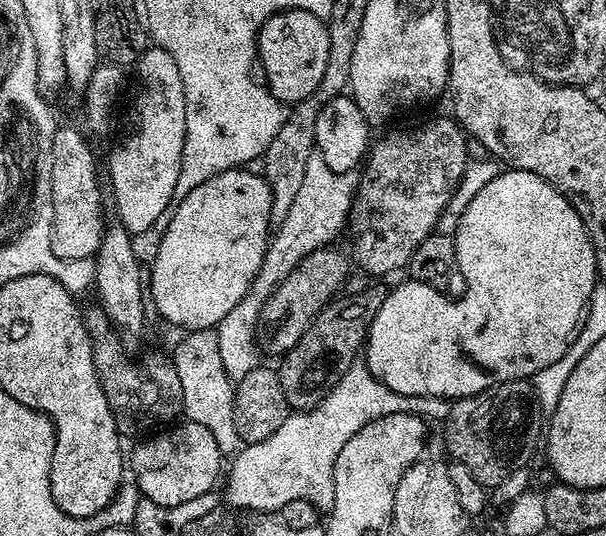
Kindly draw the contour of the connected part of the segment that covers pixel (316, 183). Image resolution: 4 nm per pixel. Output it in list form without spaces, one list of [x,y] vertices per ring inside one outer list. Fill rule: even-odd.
[[[316,150],[309,155],[300,191],[296,194],[285,217],[280,220],[268,244],[265,261],[253,279],[253,285],[246,291],[245,297],[221,319],[215,328],[218,333],[221,363],[232,382],[238,383],[259,365],[258,357],[261,353],[257,334],[261,309],[276,288],[283,283],[285,277],[305,256],[321,247],[330,246],[332,244],[330,242],[342,231],[344,222],[348,215],[350,217],[354,206],[358,180],[355,171],[337,173],[336,170],[329,169],[329,165],[325,164],[325,159],[321,157],[319,151]]]

